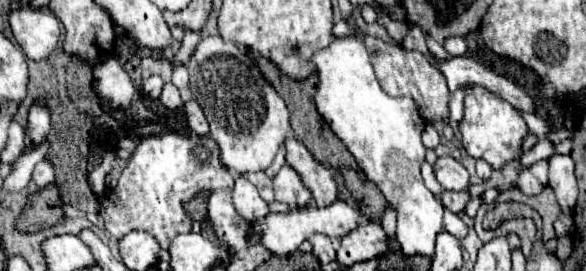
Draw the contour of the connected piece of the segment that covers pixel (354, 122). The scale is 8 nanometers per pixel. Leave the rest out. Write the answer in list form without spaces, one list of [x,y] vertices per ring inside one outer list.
[[[360,37],[334,39],[328,47],[314,53],[318,67],[318,91],[314,95],[320,117],[330,125],[334,135],[352,153],[366,179],[376,183],[390,207],[396,209],[398,227],[396,241],[404,255],[434,255],[436,233],[442,231],[442,203],[426,189],[420,175],[426,147],[420,141],[426,127],[410,97],[388,97],[370,65],[364,41]]]

